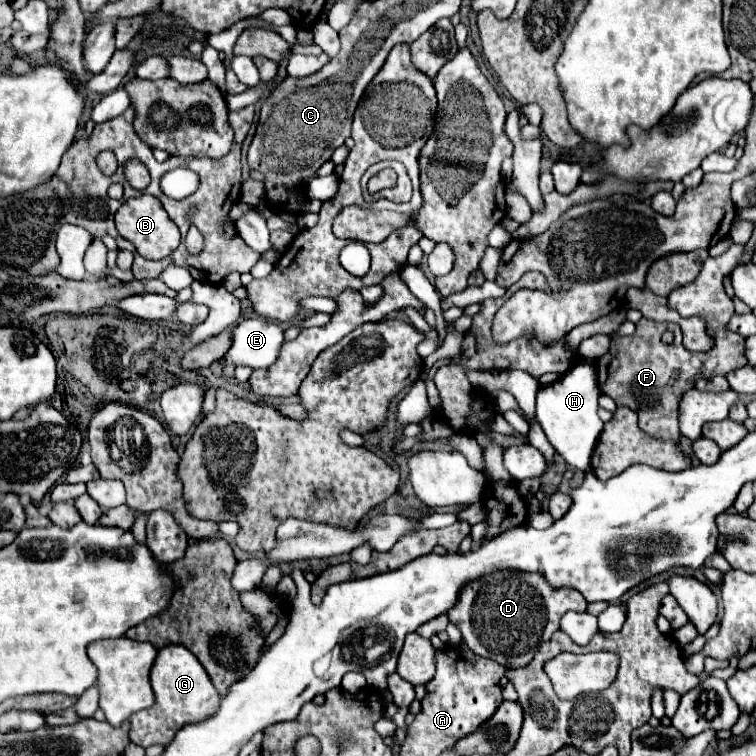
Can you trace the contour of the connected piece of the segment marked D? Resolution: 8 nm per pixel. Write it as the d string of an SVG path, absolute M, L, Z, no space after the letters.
M496 572L468 584L460 592L458 604L448 612L448 618L458 630L466 646L484 658L500 662L504 668L526 666L538 646L560 630L560 618L568 612L586 612L588 602L576 590L552 588L542 574L530 572Z

